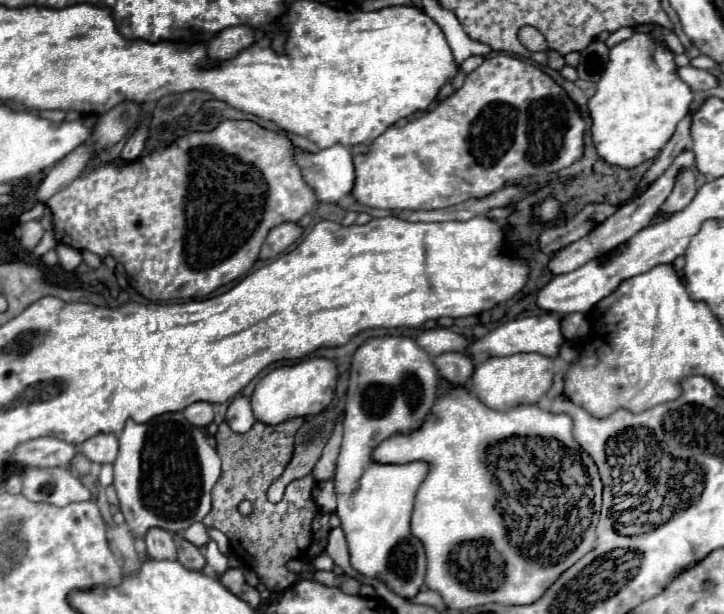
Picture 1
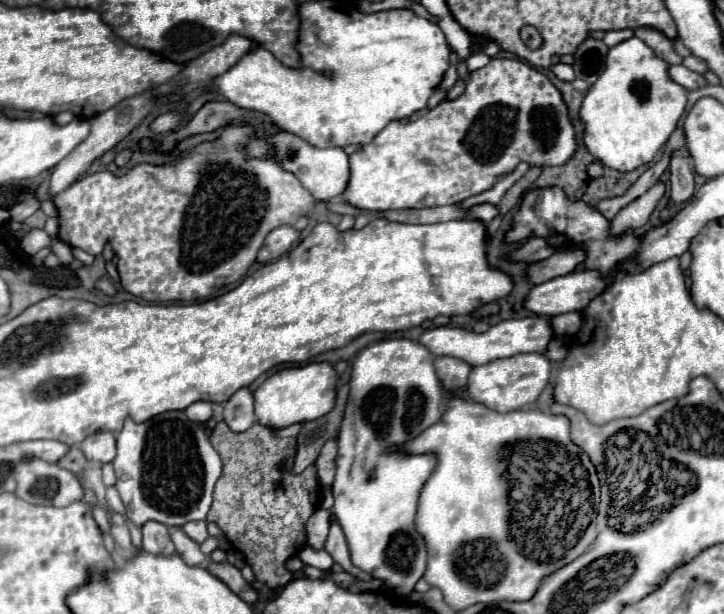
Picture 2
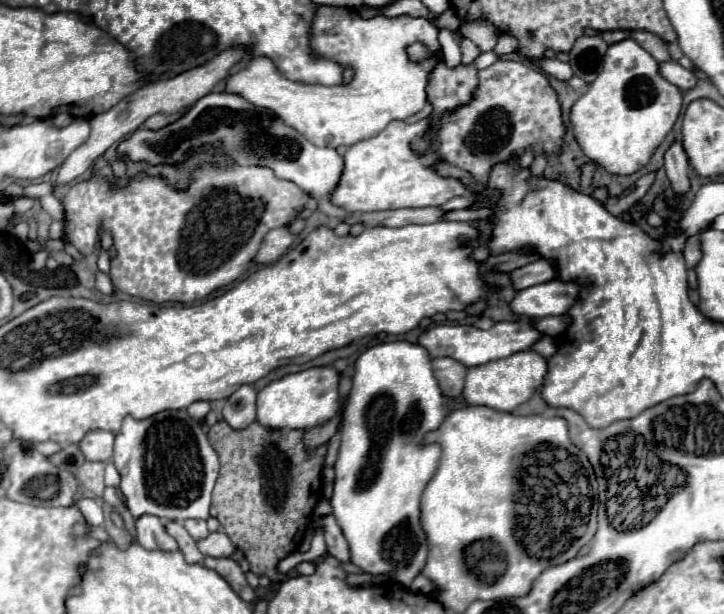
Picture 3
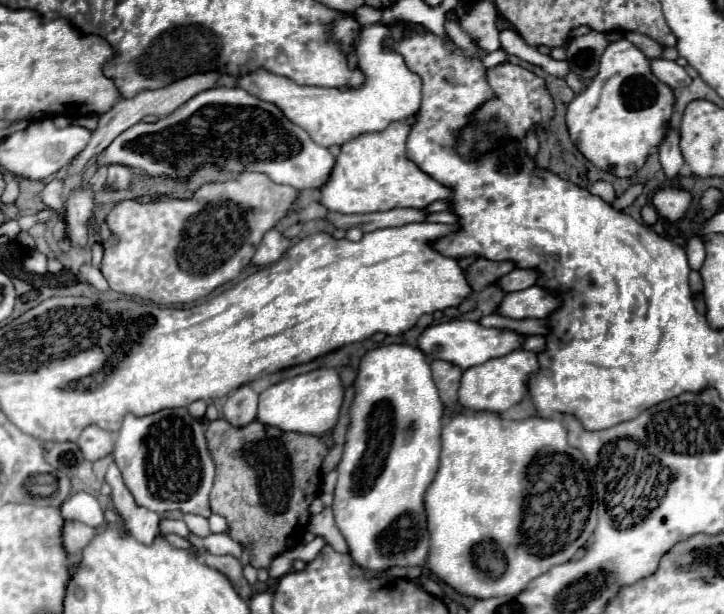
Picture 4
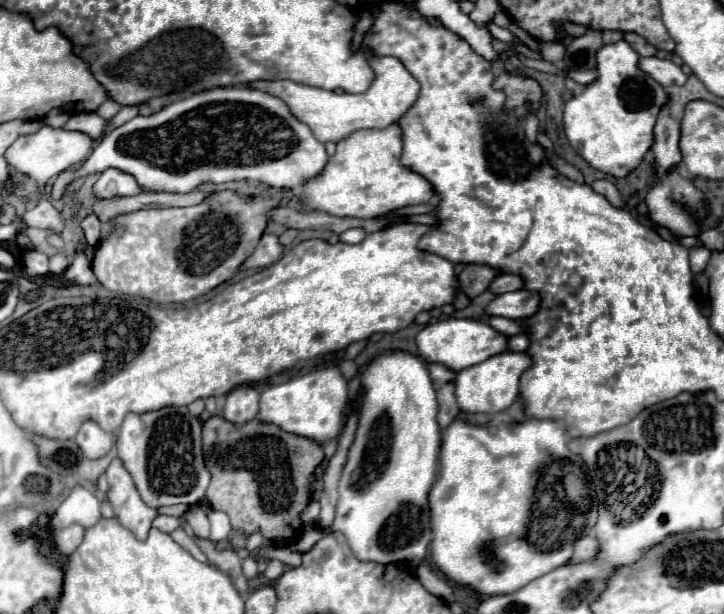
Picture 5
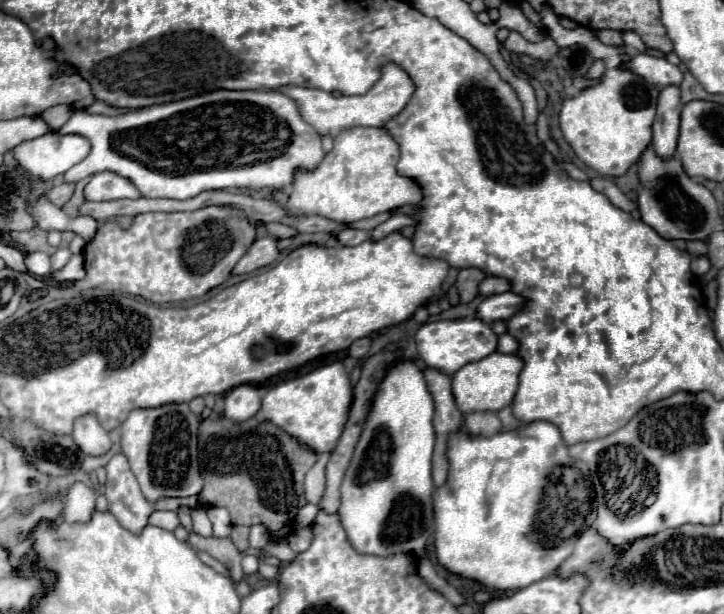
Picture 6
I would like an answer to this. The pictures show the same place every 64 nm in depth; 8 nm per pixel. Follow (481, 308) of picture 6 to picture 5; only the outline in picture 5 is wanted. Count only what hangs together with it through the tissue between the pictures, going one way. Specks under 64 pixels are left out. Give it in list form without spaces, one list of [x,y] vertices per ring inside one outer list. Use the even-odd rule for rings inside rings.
[[[528,290],[506,292],[496,296],[486,306],[486,316],[504,316],[510,320],[522,320],[532,316],[540,306],[540,296]]]

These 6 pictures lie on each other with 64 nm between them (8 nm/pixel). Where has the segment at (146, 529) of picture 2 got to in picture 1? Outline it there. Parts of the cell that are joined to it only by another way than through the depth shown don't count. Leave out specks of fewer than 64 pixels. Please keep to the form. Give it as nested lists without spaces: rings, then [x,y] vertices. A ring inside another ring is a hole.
[[[150,528],[146,532],[146,550],[154,560],[176,560],[176,544],[174,536],[164,528]]]

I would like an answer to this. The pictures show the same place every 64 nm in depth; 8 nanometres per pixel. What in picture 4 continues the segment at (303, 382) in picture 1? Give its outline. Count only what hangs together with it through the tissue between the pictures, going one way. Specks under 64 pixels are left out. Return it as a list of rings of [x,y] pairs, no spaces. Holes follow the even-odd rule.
[[[318,368],[284,382],[278,382],[260,394],[258,404],[258,420],[268,426],[282,428],[286,432],[300,432],[312,436],[328,436],[332,434],[340,406],[344,400],[344,386],[340,382],[336,368]]]

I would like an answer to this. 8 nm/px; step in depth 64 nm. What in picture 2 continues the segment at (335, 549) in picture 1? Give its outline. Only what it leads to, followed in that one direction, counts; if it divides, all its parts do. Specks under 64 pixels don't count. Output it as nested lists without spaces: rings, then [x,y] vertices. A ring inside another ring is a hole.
[[[330,522],[330,534],[328,534],[328,538],[326,538],[326,546],[324,546],[324,550],[326,550],[326,552],[334,558],[334,562],[336,562],[336,564],[340,564],[346,572],[350,572],[350,574],[358,576],[360,580],[370,580],[370,578],[372,578],[372,576],[364,574],[362,570],[354,568],[354,564],[350,562],[348,544],[346,544],[344,532],[342,532],[342,528],[340,528],[340,524],[338,524],[338,522]]]

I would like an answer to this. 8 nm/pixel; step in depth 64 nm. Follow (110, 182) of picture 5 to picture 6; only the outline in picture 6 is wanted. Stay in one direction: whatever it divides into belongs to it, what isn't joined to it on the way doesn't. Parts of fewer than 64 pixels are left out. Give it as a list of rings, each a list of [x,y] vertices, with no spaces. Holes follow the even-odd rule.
[[[98,172],[92,176],[92,180],[84,186],[84,198],[90,202],[104,202],[104,200],[120,200],[140,198],[140,192],[134,188],[134,184],[114,172]]]

